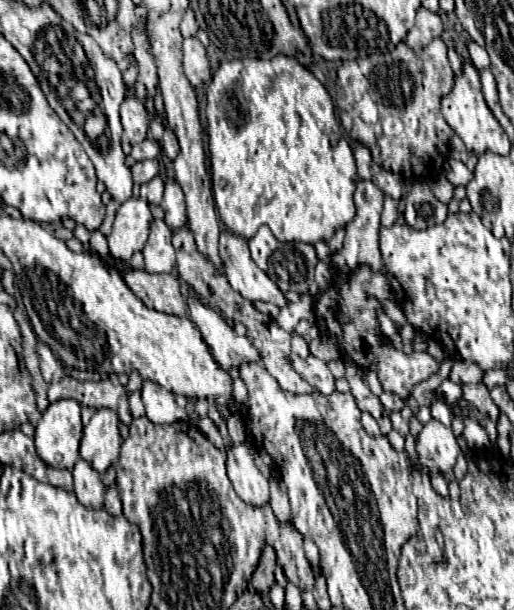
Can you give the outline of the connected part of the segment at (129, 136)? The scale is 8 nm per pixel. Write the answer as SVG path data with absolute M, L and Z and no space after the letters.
M126 97L120 107L120 117L122 117L122 127L124 127L124 133L122 133L124 143L134 145L146 139L150 117L148 117L148 109L144 107L140 99Z

